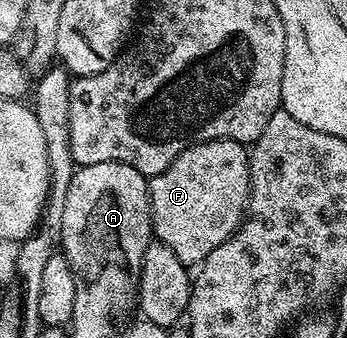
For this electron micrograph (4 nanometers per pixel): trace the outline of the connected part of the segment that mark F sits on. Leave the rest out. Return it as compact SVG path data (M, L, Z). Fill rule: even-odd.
M207 140L201 144L190 146L186 150L182 150L182 154L178 154L178 158L174 158L174 162L170 162L170 166L166 166L166 170L162 170L162 174L151 177L148 180L148 201L152 207L152 230L155 239L159 243L170 246L170 250L174 250L174 254L178 254L178 258L186 266L199 266L210 254L210 250L218 250L218 246L222 246L222 242L226 242L236 229L240 227L247 211L248 211L248 195L250 187L248 182L248 156L249 149L238 143L237 140Z

